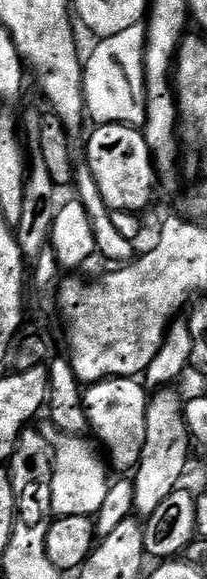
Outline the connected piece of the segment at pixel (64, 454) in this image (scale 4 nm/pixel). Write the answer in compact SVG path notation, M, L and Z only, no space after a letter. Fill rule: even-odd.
M54 431L49 434L50 447L54 450L54 471L52 473L52 511L55 517L94 517L107 498L112 484L106 478L107 466L93 444L89 445L85 436L76 433ZM98 453L99 457L98 458ZM102 461L103 465L102 466Z

